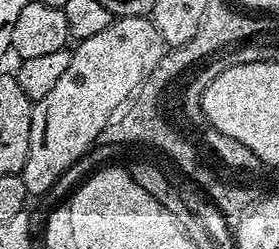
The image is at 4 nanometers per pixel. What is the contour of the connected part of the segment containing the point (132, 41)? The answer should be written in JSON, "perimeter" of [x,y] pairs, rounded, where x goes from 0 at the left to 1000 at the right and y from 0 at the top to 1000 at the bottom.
{"perimeter":[[[409,68],[401,96],[344,145],[276,169],[254,201],[254,257],[168,386],[118,422],[97,651],[75,719],[111,787],[176,767],[229,687],[358,558],[394,466],[462,406],[491,349],[570,257],[595,181],[556,112],[545,68]]]}

